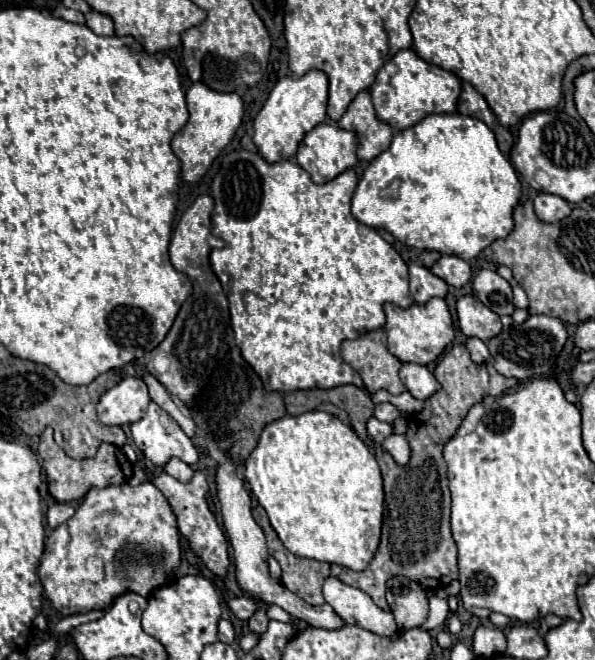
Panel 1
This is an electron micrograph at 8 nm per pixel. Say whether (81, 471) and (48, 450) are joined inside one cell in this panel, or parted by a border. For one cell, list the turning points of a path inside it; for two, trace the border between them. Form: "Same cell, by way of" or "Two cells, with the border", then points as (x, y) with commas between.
Same cell, by way of (61, 467)

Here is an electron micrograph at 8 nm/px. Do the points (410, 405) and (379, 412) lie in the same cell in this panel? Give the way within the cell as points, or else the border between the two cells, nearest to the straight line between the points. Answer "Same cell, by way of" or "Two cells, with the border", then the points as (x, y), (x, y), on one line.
Two cells, with the border (376, 405), (381, 402), (390, 402), (398, 411), (401, 411), (403, 416)

